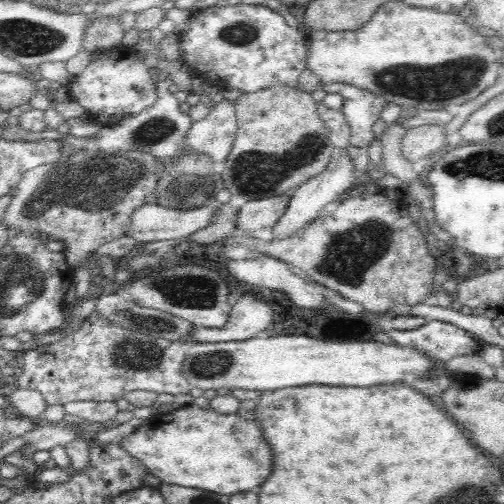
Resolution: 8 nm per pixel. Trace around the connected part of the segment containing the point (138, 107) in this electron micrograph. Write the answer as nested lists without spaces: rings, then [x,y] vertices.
[[[128,50],[121,58],[102,56],[90,61],[79,76],[72,77],[68,94],[69,98],[78,102],[92,118],[111,127],[150,108],[157,99],[156,88],[151,70],[138,57],[137,52]]]

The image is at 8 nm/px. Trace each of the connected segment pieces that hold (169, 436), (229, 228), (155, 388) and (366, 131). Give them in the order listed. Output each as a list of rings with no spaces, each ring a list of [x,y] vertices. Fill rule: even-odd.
[[[182,407],[169,413],[167,417],[158,416],[143,421],[140,428],[122,438],[119,446],[164,484],[197,488],[228,497],[244,493],[266,480],[272,468],[272,452],[263,440],[258,423],[254,419],[246,420],[240,417],[239,413],[240,411],[224,415],[210,409]]]
[[[230,203],[221,205],[211,223],[206,228],[202,228],[202,230],[188,236],[186,240],[201,245],[212,244],[218,242],[218,240],[222,241],[224,237],[229,236],[236,229],[237,210],[238,208],[230,205]]]
[[[94,309],[77,330],[61,340],[23,353],[24,374],[17,378],[18,388],[36,390],[49,406],[68,402],[116,403],[124,399],[124,394],[137,390],[176,397],[191,392],[191,385],[181,374],[182,360],[191,345],[188,341],[170,342],[142,330],[122,328]]]
[[[330,82],[325,84],[323,89],[326,94],[342,96],[343,103],[340,109],[350,129],[351,146],[366,147],[378,137],[374,131],[374,124],[381,118],[381,112],[389,103],[382,95],[346,82]]]

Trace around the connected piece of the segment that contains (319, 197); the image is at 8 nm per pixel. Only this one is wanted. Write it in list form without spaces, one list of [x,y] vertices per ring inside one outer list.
[[[335,148],[332,151],[328,166],[318,176],[302,184],[289,195],[288,204],[284,208],[284,214],[278,218],[278,222],[272,228],[272,238],[274,240],[289,237],[291,234],[300,232],[309,224],[312,224],[318,217],[320,211],[326,204],[330,204],[332,200],[339,199],[340,194],[346,192],[355,184],[352,178],[352,170],[354,165],[346,153],[346,149]]]

